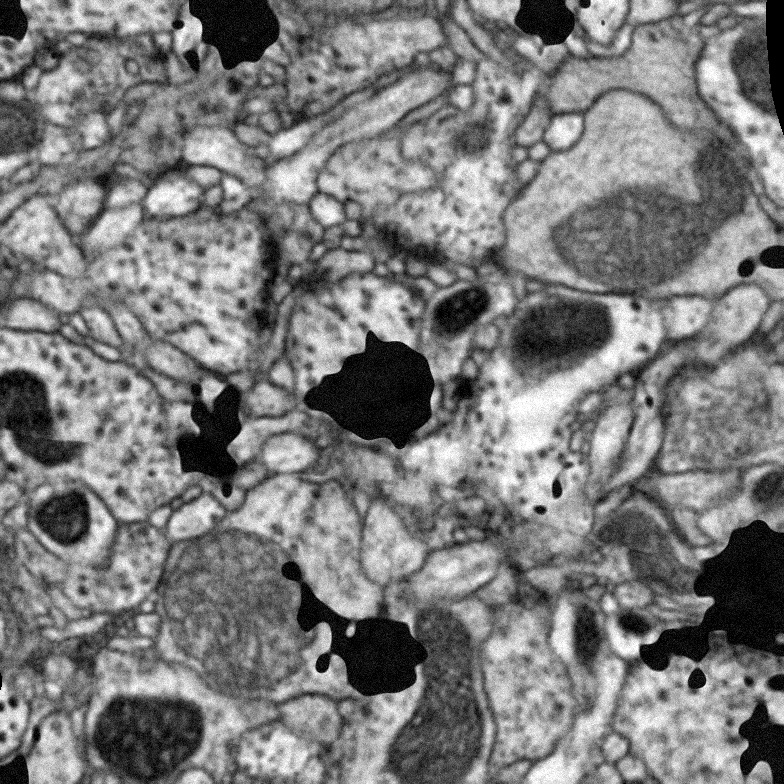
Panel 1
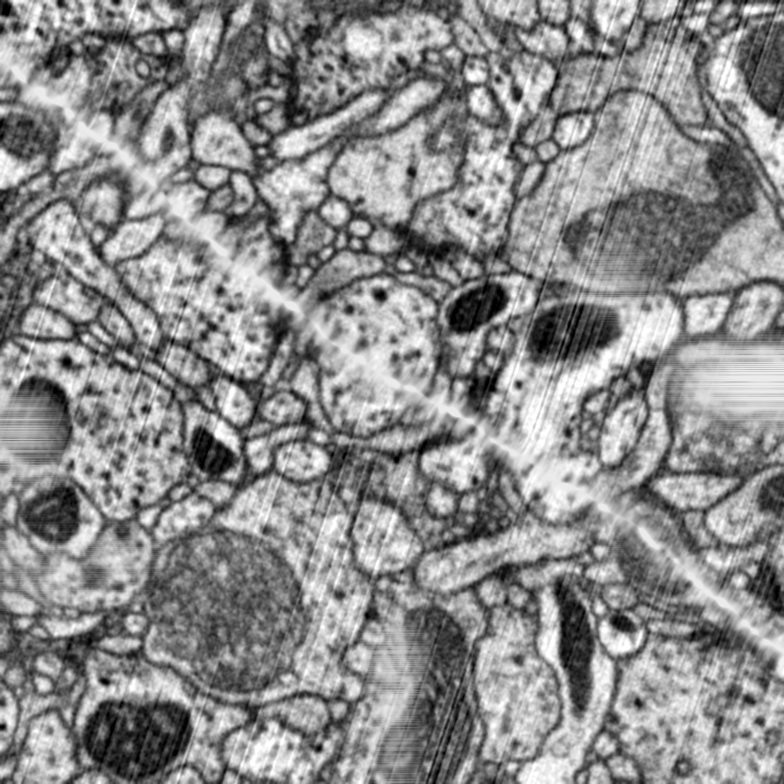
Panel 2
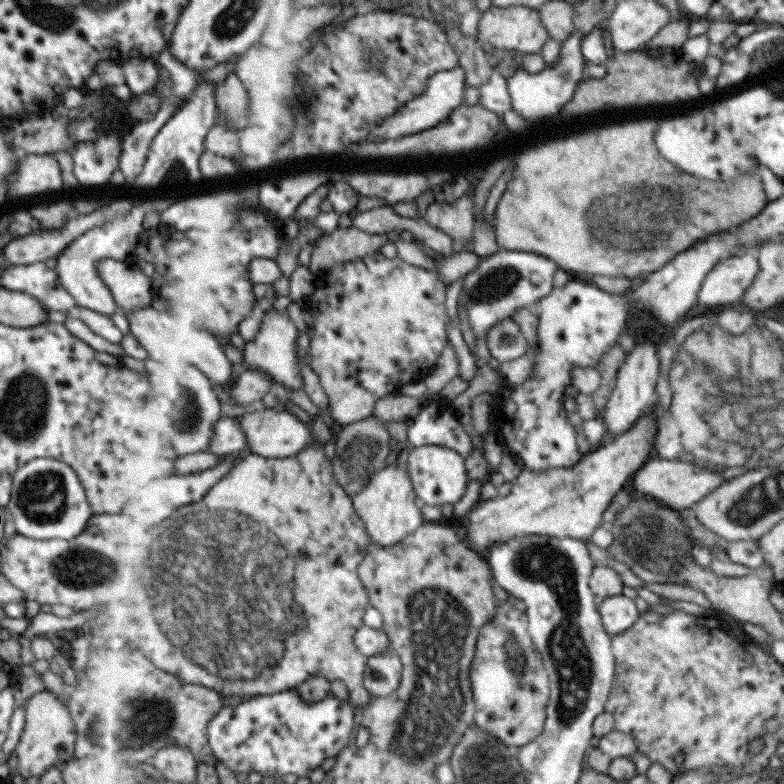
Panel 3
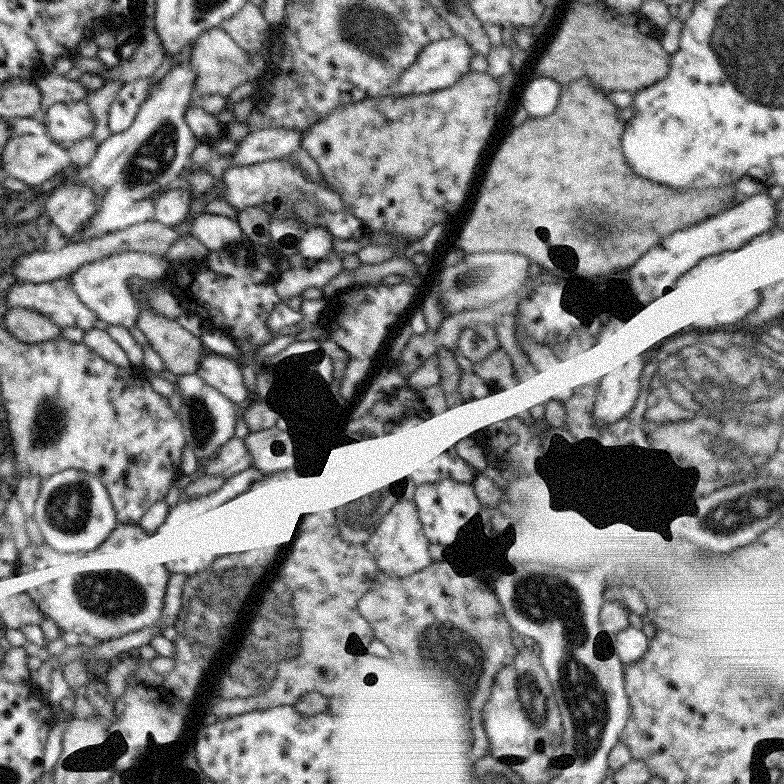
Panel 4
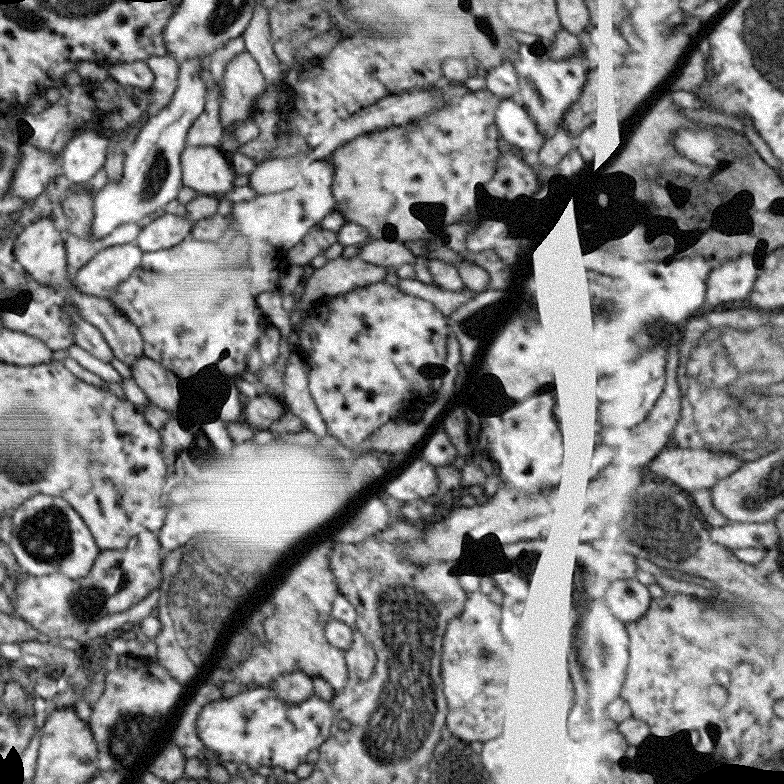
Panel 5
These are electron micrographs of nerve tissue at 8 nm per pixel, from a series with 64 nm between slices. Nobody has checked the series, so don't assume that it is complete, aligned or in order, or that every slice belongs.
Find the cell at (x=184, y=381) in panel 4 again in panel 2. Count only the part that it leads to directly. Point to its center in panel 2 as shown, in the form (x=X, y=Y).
(x=213, y=448)

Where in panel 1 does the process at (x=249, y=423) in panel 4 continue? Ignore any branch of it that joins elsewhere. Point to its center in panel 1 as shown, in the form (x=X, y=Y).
(x=268, y=400)

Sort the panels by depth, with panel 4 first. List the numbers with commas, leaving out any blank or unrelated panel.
4, 3, 5, 2, 1

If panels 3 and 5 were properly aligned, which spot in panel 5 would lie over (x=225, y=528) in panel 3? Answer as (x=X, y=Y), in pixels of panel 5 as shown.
(x=243, y=557)

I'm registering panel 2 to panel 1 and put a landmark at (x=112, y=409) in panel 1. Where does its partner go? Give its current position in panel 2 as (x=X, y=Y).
(x=133, y=417)

